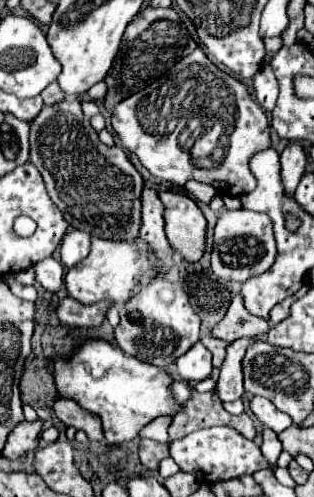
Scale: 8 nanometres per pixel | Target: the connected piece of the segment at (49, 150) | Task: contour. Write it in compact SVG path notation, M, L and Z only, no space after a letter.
M69 95L65 101L55 105L45 105L41 113L31 121L31 163L41 173L47 193L55 207L63 213L63 219L81 231L87 231L97 237L105 239L133 239L139 235L141 227L141 191L143 191L143 177L127 159L121 147L107 147L101 143L97 131L89 125L81 111L81 103L77 97Z

